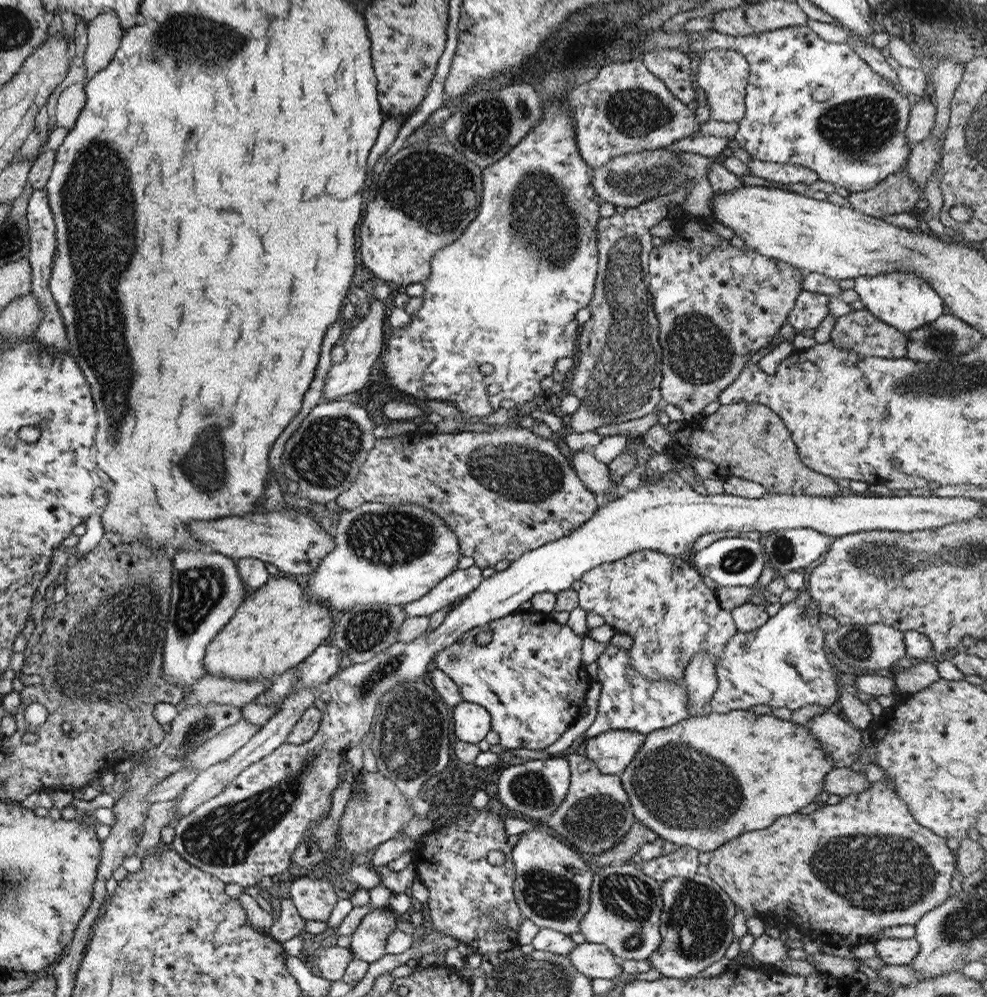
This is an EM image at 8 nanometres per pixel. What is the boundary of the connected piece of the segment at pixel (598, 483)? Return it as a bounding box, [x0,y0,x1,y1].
[573,448,618,506]

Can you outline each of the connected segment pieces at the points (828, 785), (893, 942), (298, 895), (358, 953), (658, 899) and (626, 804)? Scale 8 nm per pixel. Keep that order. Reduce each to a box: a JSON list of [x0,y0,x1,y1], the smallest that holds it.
[[824,767,873,798],[874,938,920,964],[287,878,339,922],[350,906,403,962],[580,862,663,960],[545,749,636,855]]

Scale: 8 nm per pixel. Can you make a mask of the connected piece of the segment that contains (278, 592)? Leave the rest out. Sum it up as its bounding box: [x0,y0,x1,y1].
[204,576,335,680]

